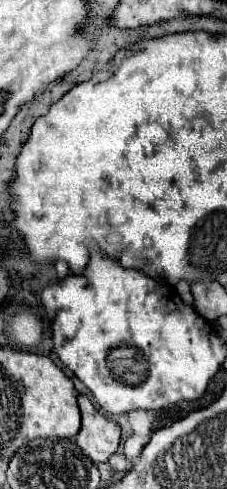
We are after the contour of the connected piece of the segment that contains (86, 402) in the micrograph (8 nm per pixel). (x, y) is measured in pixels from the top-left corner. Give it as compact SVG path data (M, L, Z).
M78 395L82 427L76 435L80 449L94 461L108 461L120 443L120 425L102 415L86 395Z

